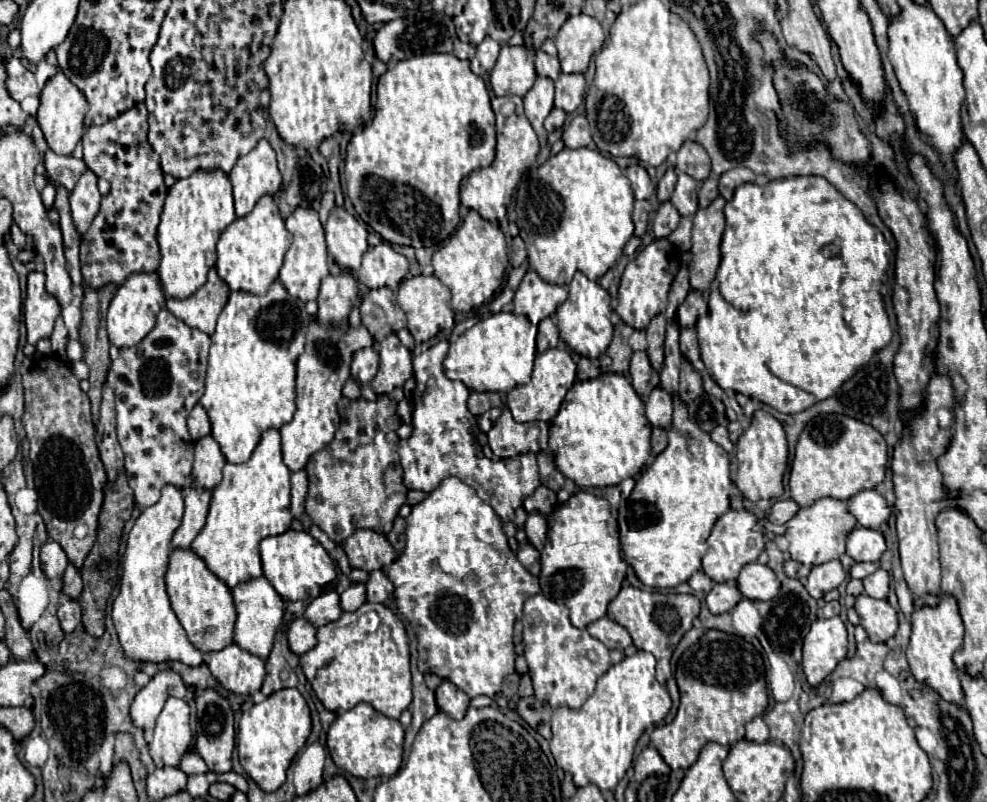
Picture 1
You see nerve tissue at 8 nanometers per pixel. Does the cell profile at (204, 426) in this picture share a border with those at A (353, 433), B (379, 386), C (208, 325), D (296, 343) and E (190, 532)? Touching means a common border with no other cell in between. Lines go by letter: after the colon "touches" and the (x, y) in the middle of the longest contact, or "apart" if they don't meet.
A: apart
B: apart
C: apart
D: touches (207, 415)
E: apart

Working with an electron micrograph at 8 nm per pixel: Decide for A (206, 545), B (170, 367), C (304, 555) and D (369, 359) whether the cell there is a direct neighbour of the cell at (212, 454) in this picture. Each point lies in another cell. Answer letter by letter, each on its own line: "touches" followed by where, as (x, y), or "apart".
A: touches (221, 478)
B: touches (192, 464)
C: apart
D: apart

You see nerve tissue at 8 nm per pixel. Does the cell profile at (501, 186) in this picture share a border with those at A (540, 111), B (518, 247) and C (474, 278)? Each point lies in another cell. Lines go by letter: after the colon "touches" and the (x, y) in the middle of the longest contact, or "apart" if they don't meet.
A: touches (530, 124)
B: apart
C: touches (484, 218)

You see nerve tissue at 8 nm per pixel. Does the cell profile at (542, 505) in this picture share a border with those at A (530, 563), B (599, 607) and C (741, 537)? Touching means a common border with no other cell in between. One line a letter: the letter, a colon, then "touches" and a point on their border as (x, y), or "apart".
A: apart
B: touches (554, 509)
C: apart

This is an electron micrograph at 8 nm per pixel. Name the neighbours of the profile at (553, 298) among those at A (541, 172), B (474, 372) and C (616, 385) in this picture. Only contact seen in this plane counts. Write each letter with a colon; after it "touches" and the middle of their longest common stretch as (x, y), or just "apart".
A: touches (544, 279)
B: touches (523, 317)
C: apart

